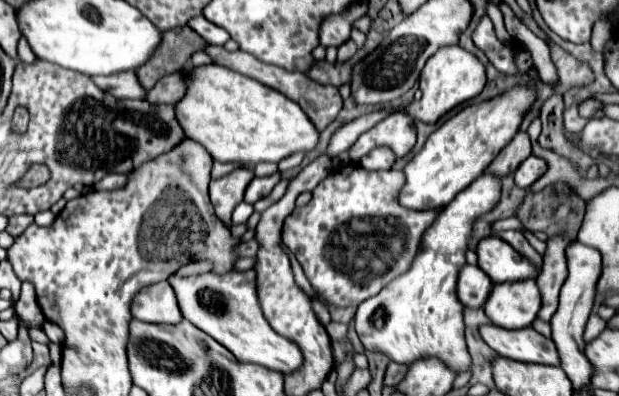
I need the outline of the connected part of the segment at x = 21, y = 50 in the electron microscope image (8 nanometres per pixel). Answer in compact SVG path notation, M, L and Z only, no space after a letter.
M21 37L21 39L19 39L17 53L19 53L19 59L21 59L21 61L25 61L25 63L33 63L33 61L35 61L35 53L31 51L31 47L29 47L29 43L27 43L27 39L25 39L25 37Z

